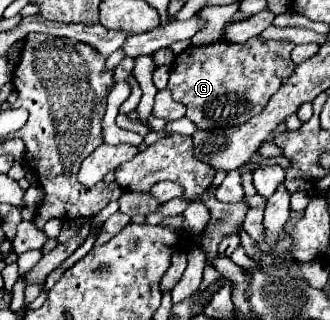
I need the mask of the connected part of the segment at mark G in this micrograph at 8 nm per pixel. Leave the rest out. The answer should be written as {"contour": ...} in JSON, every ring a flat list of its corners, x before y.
{"contour":[[254,37,242,45,230,41,216,41,210,45,190,45,170,67,168,89,172,97,186,105,186,117,198,129,238,127,258,115,268,99,280,89,280,83,296,65,290,53,296,45,290,41,264,41]]}

